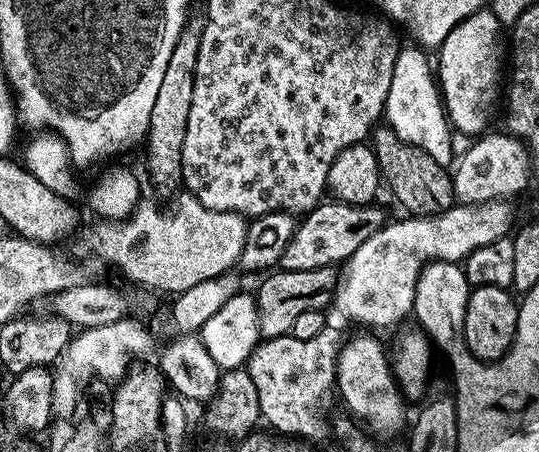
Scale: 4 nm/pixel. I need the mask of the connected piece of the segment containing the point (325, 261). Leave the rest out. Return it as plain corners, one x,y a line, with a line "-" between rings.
333,199
323,200
314,206
297,222
292,239
288,239
288,247
284,247
284,255
280,262
282,269
288,271
312,271
320,267
341,266
377,229
382,228
384,218
377,209
377,204
349,205

